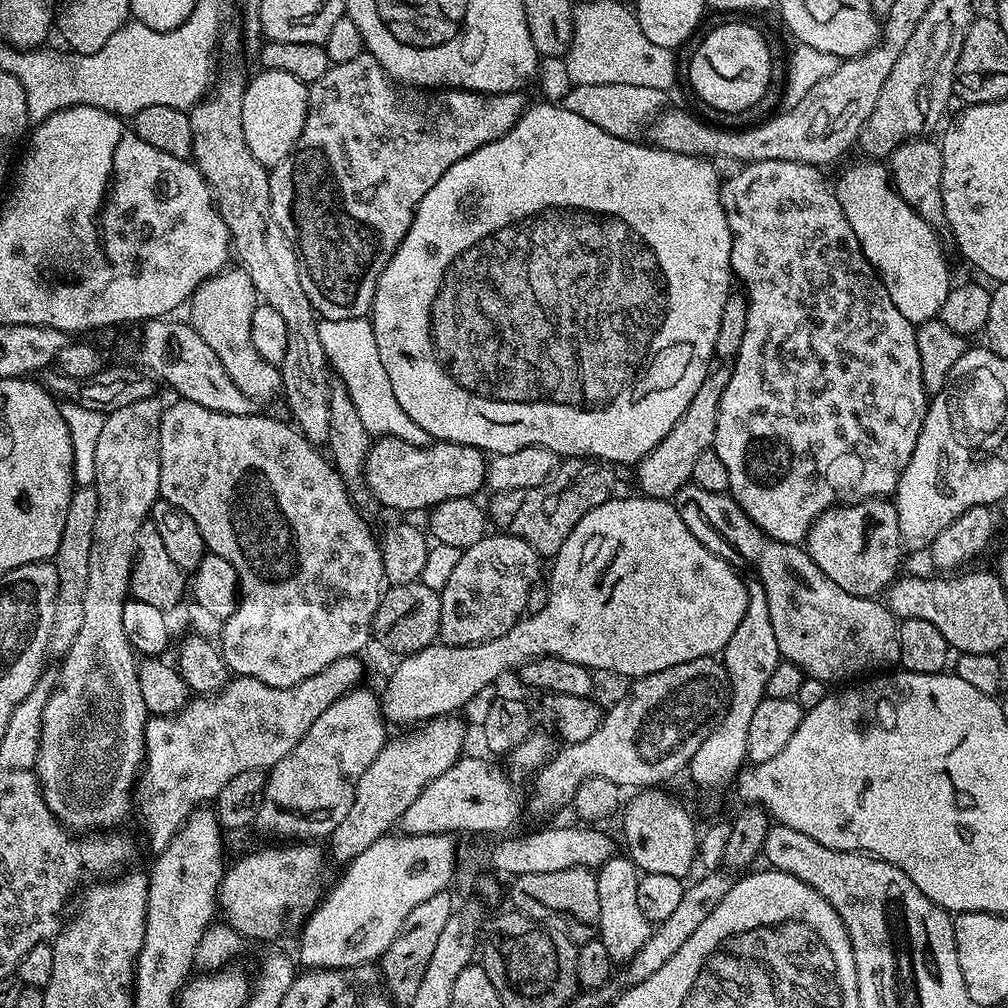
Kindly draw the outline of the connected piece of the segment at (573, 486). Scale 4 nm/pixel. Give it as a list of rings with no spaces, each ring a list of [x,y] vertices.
[[[568,458],[556,469],[556,475],[542,486],[530,490],[497,492],[486,512],[497,533],[522,538],[534,546],[541,557],[555,557],[556,551],[570,538],[574,526],[598,506],[613,499],[617,469],[599,458]]]

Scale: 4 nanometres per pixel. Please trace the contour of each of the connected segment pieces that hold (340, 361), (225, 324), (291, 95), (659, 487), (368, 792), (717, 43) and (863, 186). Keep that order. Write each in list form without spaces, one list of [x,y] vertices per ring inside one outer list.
[[[359,316],[345,320],[325,320],[318,323],[318,338],[322,338],[322,350],[326,354],[331,371],[338,375],[339,383],[350,394],[354,410],[362,418],[362,426],[373,437],[393,436],[411,444],[427,444],[430,437],[394,398],[394,386],[390,386],[390,377],[386,375],[386,366],[382,366],[382,354],[378,354],[378,342],[374,338],[371,319]]]
[[[239,266],[225,267],[217,276],[202,281],[190,301],[192,329],[218,354],[226,374],[230,374],[234,384],[254,402],[268,400],[281,391],[279,367],[266,362],[266,358],[254,350],[254,338],[250,338],[250,318],[254,318],[257,303],[254,286]]]
[[[260,70],[257,73],[253,80],[251,77],[244,85],[242,134],[246,134],[250,154],[271,170],[291,154],[302,134],[302,126],[306,126],[308,85],[298,82],[298,78],[290,74],[282,74],[282,70]]]
[[[713,367],[702,386],[698,386],[698,394],[690,398],[690,406],[686,406],[686,414],[682,414],[682,418],[674,422],[674,430],[670,430],[670,434],[666,434],[666,438],[662,438],[662,442],[658,442],[658,446],[654,446],[654,450],[650,450],[650,454],[646,454],[640,459],[640,463],[635,465],[636,480],[640,483],[639,491],[643,495],[654,500],[671,501],[675,492],[689,487],[694,462],[703,452],[712,448],[714,430],[718,426],[720,399],[732,377],[731,367],[720,367],[724,368]]]
[[[455,715],[437,716],[435,720],[421,723],[409,736],[400,736],[397,740],[389,739],[384,748],[362,770],[362,778],[358,778],[358,786],[354,790],[354,803],[350,806],[350,814],[338,822],[333,830],[330,843],[330,856],[347,866],[362,850],[366,850],[379,836],[389,835],[399,825],[402,814],[410,810],[410,802],[422,794],[422,790],[434,778],[446,774],[450,766],[460,759],[464,748],[464,724]]]
[[[720,24],[712,28],[704,37],[699,37],[700,45],[688,64],[688,80],[696,91],[696,96],[704,104],[709,104],[716,112],[744,112],[752,108],[768,92],[772,75],[772,52],[768,48],[765,33],[760,33],[752,24]]]
[[[860,158],[857,164],[852,164],[840,176],[840,181],[834,184],[838,202],[842,206],[842,214],[846,214],[846,222],[850,222],[850,230],[860,243],[862,254],[876,271],[876,275],[886,286],[886,294],[890,294],[890,302],[898,306],[902,318],[906,318],[914,326],[935,320],[942,310],[942,302],[946,302],[946,294],[954,287],[954,279],[948,273],[948,260],[944,257],[944,248],[936,237],[937,229],[927,224],[916,211],[908,205],[896,192],[892,184],[889,169],[883,163],[872,158]]]

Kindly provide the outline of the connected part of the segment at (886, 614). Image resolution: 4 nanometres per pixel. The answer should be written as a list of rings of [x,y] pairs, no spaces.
[[[696,488],[694,494],[696,500],[679,501],[681,518],[686,522],[686,526],[690,526],[690,534],[694,534],[694,538],[698,538],[698,542],[706,545],[714,555],[722,557],[733,566],[749,564],[756,571],[755,579],[766,590],[766,602],[770,606],[770,622],[774,622],[774,638],[778,638],[778,650],[783,659],[797,664],[804,671],[805,677],[825,682],[833,682],[832,680],[852,682],[857,678],[864,678],[869,674],[876,674],[899,665],[898,620],[888,609],[887,603],[867,596],[846,594],[842,586],[830,582],[830,578],[826,578],[826,574],[818,570],[816,563],[809,558],[807,551],[800,544],[783,544],[780,540],[770,539],[740,509],[740,504],[732,499],[731,495],[701,488]]]

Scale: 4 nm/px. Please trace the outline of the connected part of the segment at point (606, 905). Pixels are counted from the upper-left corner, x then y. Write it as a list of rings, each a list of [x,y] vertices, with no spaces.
[[[617,854],[612,859],[601,864],[596,872],[598,882],[598,906],[600,907],[600,922],[598,938],[606,946],[606,954],[610,954],[613,962],[627,962],[642,950],[642,946],[650,938],[653,925],[642,918],[642,910],[638,910],[636,901],[636,881],[638,869],[631,860]]]

